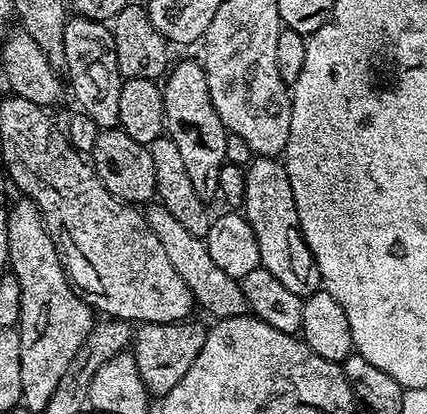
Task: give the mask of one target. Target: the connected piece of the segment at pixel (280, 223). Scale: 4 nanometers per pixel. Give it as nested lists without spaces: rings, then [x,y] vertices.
[[[255,158],[246,168],[246,185],[244,186],[244,198],[242,208],[246,221],[252,226],[256,234],[256,246],[260,246],[261,267],[267,268],[286,289],[292,290],[292,294],[303,298],[319,291],[322,275],[316,266],[316,258],[312,250],[302,237],[300,218],[296,214],[296,198],[292,198],[292,182],[288,182],[285,163],[278,158]]]

